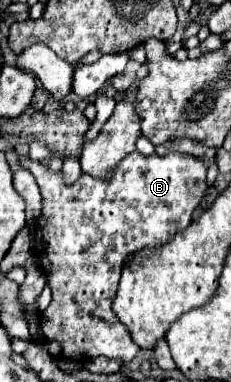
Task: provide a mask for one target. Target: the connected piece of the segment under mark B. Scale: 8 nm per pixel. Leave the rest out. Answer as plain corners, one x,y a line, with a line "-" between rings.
135,151
117,165
109,181
81,175
75,185
65,185
61,173
51,173
39,161
31,161
29,157
19,157
19,163
35,175
43,195
41,217
35,225
35,251
53,291
51,305
41,313
43,335
47,339
45,345
49,345
49,349
55,347
57,355
75,357
79,361
99,355
121,359
123,363
131,361
139,347
133,343
127,327
111,309
121,269
125,267
129,255
139,249
137,245
157,245
159,249
161,245
169,243
177,231
181,233
191,223
191,215
199,207
207,189
205,163
197,157
181,153
169,153
165,157
153,153
151,157
143,157

